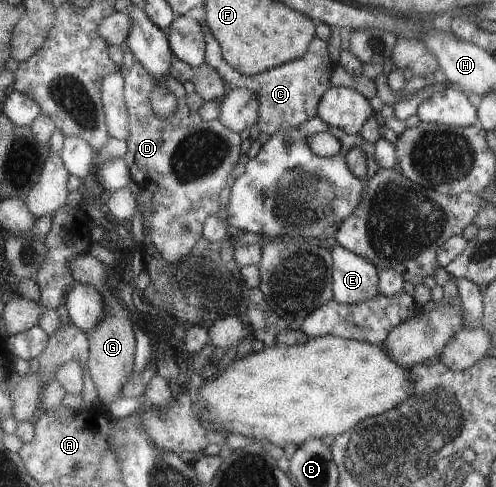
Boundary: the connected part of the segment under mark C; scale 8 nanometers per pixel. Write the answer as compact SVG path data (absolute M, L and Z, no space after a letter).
M203 17L198 24L205 35L204 62L217 71L228 89L249 89L249 91L253 91L257 103L260 103L256 122L262 138L273 135L279 129L297 127L303 121L315 116L316 103L319 101L319 97L329 89L329 76L332 72L331 68L334 66L329 61L326 41L315 36L301 57L291 59L291 61L281 63L277 67L271 67L271 69L255 75L241 75L239 71L235 71L231 65L227 65L227 62L223 61L218 43L211 35L211 31L207 30Z

